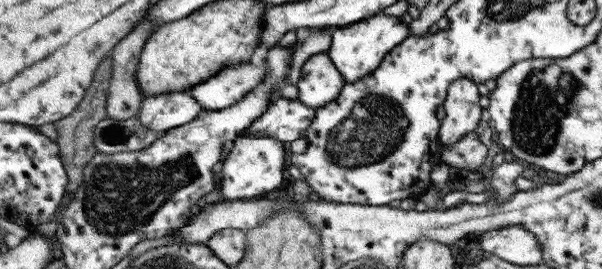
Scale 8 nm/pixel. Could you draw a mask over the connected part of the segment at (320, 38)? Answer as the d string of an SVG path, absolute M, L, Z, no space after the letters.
M298 28L297 40L292 56L291 71L285 82L297 85L304 62L314 54L328 52L332 42L332 30L316 28Z

